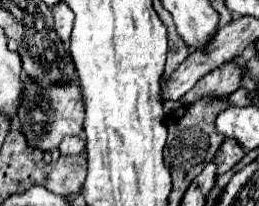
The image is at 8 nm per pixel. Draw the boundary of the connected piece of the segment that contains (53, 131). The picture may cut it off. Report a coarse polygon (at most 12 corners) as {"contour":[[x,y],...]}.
{"contour":[[25,77],[19,129],[31,147],[83,135],[75,83],[41,89]]}

